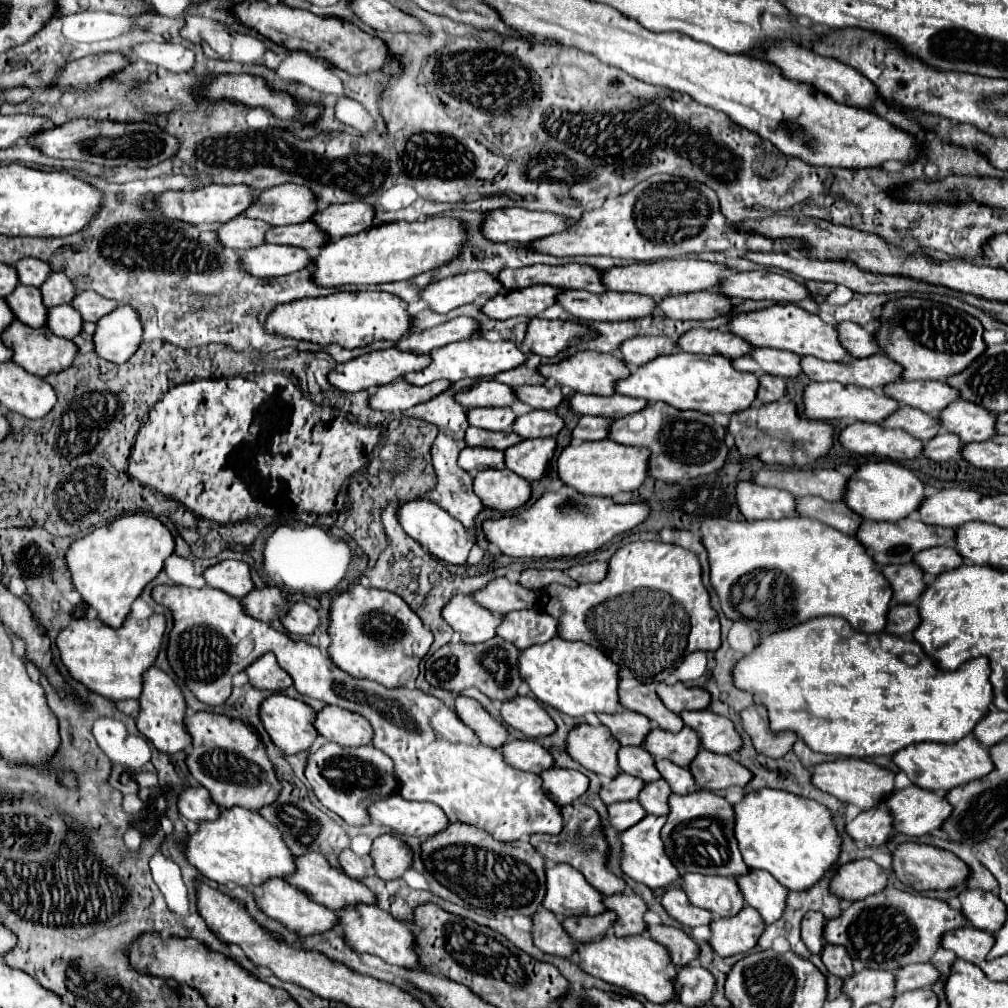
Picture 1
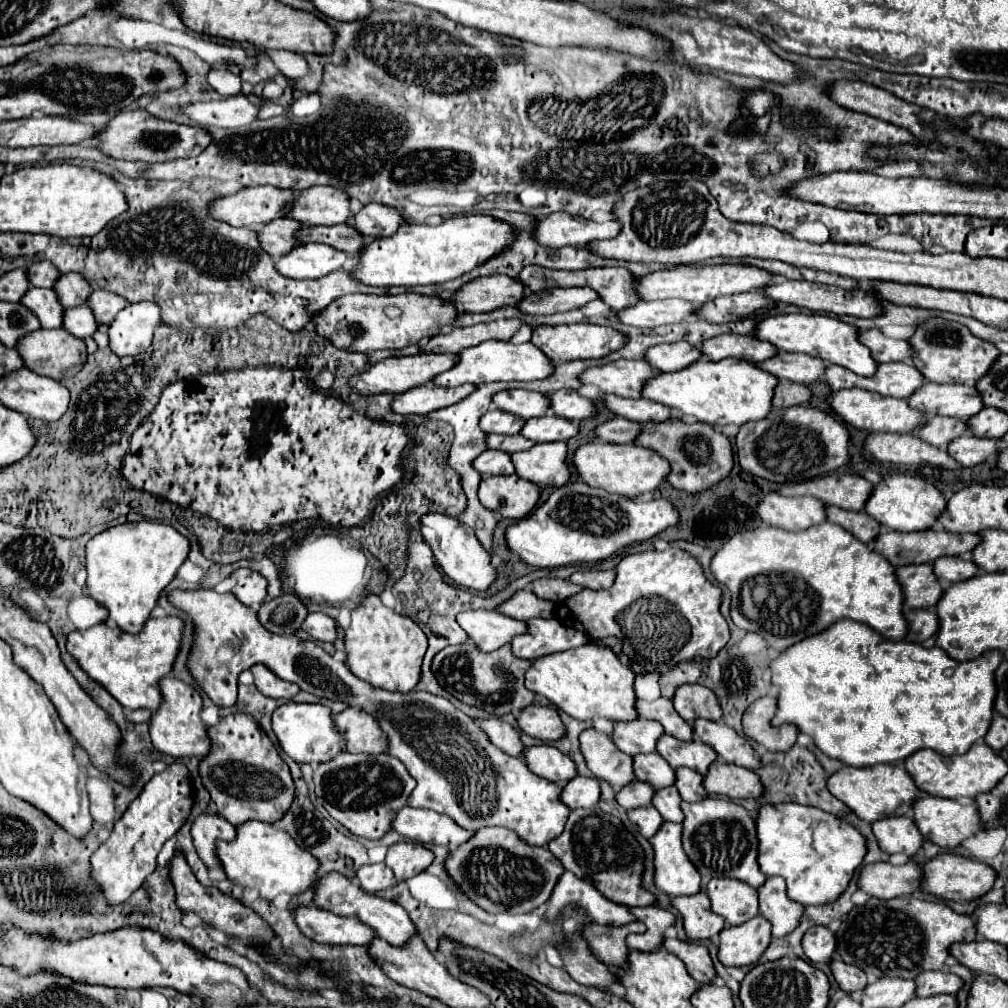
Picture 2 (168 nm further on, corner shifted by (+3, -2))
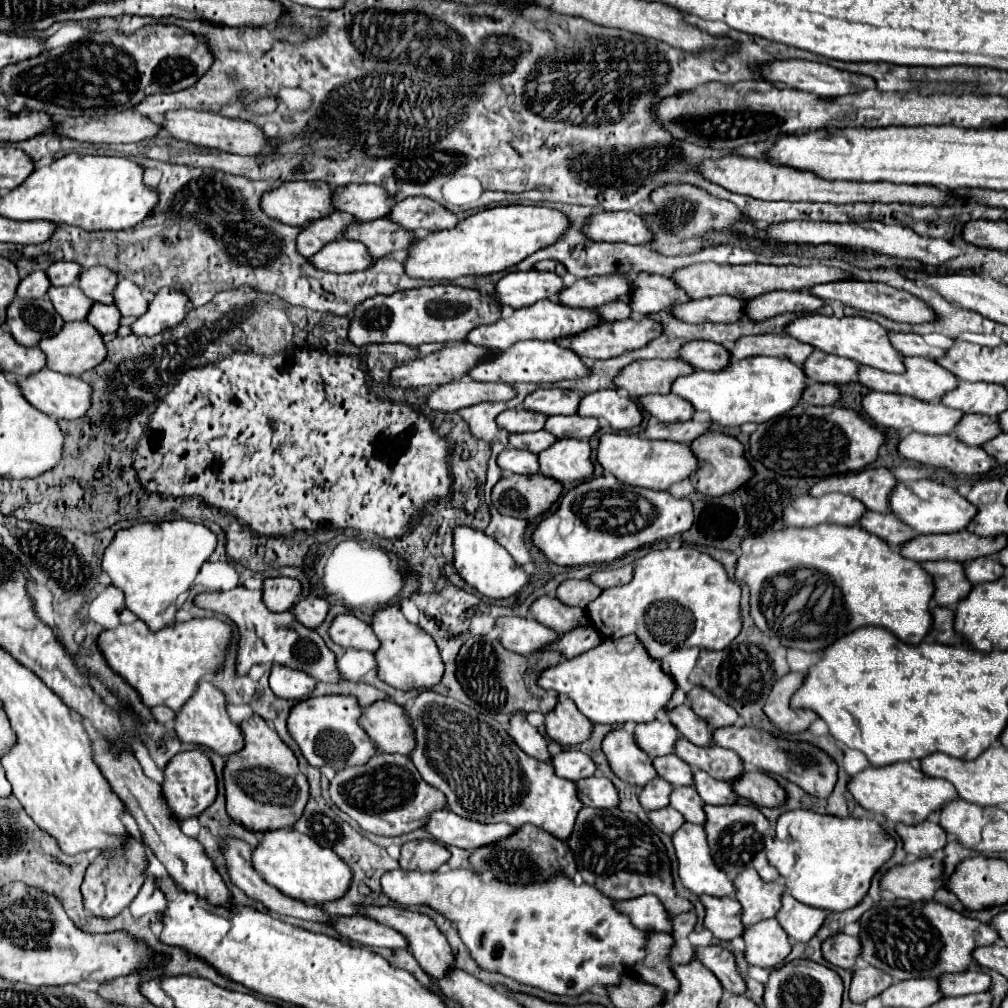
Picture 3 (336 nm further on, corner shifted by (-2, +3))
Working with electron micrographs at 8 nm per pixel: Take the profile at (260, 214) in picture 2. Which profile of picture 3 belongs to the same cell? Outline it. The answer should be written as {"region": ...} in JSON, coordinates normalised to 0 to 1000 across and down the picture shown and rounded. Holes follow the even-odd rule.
{"region":[[[317,179],[312,181],[282,181],[262,192],[260,206],[268,216],[288,224],[304,224],[312,218],[327,214],[331,188]]]}

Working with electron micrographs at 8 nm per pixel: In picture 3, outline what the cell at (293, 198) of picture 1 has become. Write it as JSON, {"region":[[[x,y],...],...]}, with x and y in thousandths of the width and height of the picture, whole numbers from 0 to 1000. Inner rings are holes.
{"region":[[[347,183],[331,192],[333,208],[345,210],[359,220],[387,214],[389,200],[383,187],[373,183]]]}

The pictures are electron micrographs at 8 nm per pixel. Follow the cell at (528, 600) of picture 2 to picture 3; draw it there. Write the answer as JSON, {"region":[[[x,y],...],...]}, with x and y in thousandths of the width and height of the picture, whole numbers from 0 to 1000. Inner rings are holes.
{"region":[[[546,591],[534,593],[528,599],[526,607],[534,617],[538,617],[540,621],[544,621],[544,623],[548,623],[548,625],[552,625],[556,629],[562,629],[562,627],[565,627],[569,623],[585,619],[585,615],[583,615],[583,611],[581,611],[581,607],[577,603],[562,601],[554,593],[546,593]]]}

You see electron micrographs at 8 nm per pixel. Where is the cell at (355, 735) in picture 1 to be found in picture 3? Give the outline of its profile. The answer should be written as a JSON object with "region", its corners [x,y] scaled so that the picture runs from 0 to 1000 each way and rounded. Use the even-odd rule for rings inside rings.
{"region":[[[375,694],[363,700],[359,704],[357,718],[371,734],[375,746],[391,746],[405,750],[413,740],[413,732],[409,730],[411,724],[407,720],[403,702],[391,696]]]}

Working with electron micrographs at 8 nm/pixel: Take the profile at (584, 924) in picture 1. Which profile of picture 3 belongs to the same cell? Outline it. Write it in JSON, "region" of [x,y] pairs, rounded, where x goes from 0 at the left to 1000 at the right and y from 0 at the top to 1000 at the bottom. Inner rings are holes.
{"region":[[[645,925],[643,948],[635,956],[631,956],[633,970],[641,976],[655,980],[661,986],[671,986],[675,980],[675,974],[671,974],[671,968],[667,964],[667,954],[663,952],[667,938],[669,938],[667,929]]]}

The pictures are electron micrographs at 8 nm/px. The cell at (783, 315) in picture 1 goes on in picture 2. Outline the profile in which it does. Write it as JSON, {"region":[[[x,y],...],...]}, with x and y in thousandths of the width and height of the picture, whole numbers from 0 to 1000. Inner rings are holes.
{"region":[[[777,311],[777,313],[765,313],[751,320],[749,334],[755,338],[763,338],[773,348],[785,348],[785,350],[799,350],[805,354],[813,354],[820,360],[834,362],[850,372],[864,374],[868,370],[870,360],[864,354],[864,348],[850,338],[850,328],[846,322],[840,322],[828,314],[822,313],[807,313],[807,311]]]}

